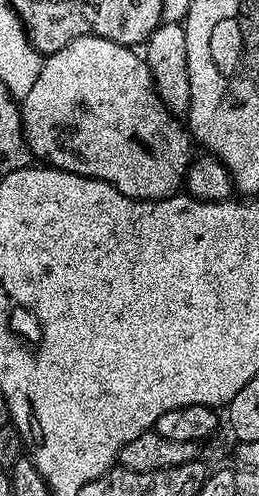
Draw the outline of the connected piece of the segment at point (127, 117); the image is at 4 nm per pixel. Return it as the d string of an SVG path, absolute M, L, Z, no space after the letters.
M77 37L69 41L59 53L49 54L42 62L42 70L36 83L32 83L32 91L28 91L28 95L21 98L22 132L26 134L26 144L30 146L31 154L37 160L38 157L42 160L39 162L49 162L53 168L62 169L65 173L79 173L82 177L91 177L108 183L116 187L116 191L120 191L125 197L133 197L135 201L161 201L164 197L175 196L183 188L186 168L192 160L192 154L190 154L192 138L183 126L181 129L174 122L177 120L173 116L168 115L166 106L162 104L158 93L154 90L154 80L145 60L134 53L137 52L131 46L121 45L103 37Z

